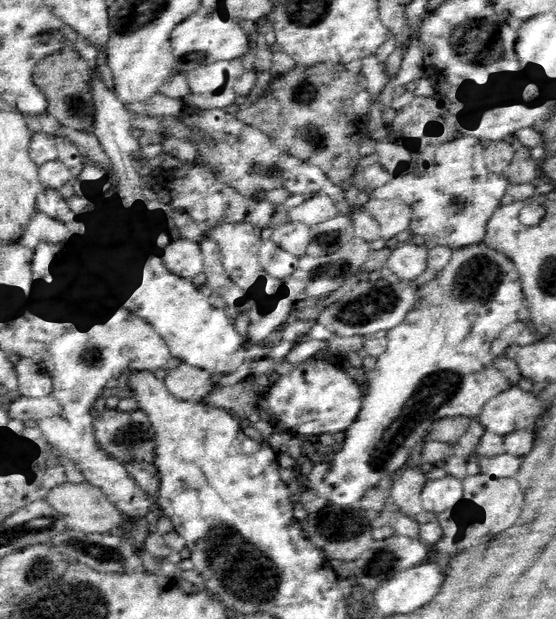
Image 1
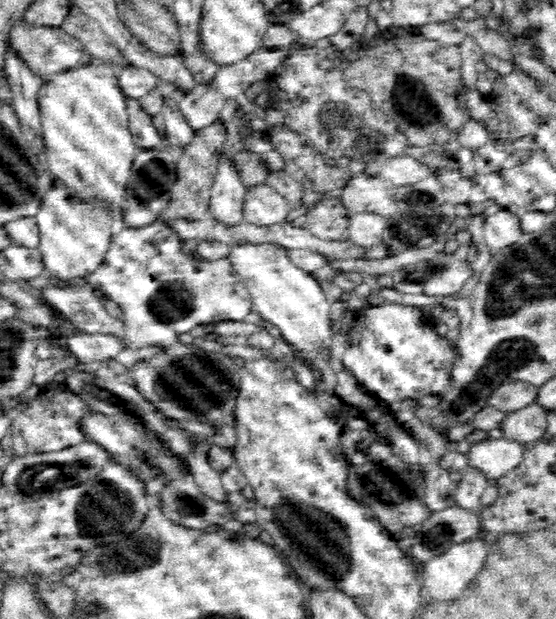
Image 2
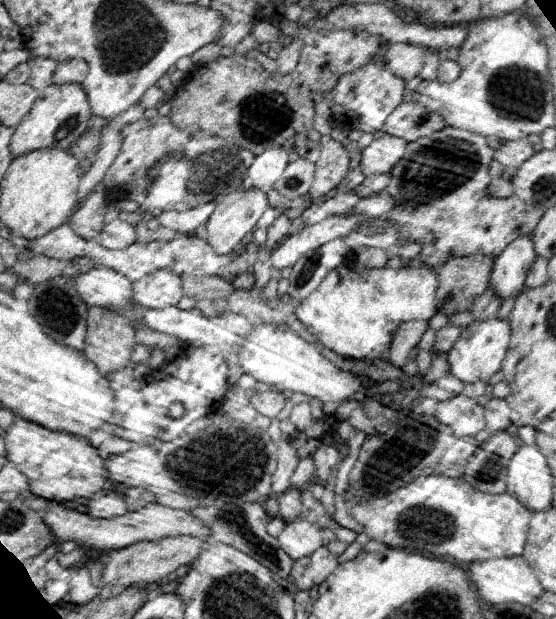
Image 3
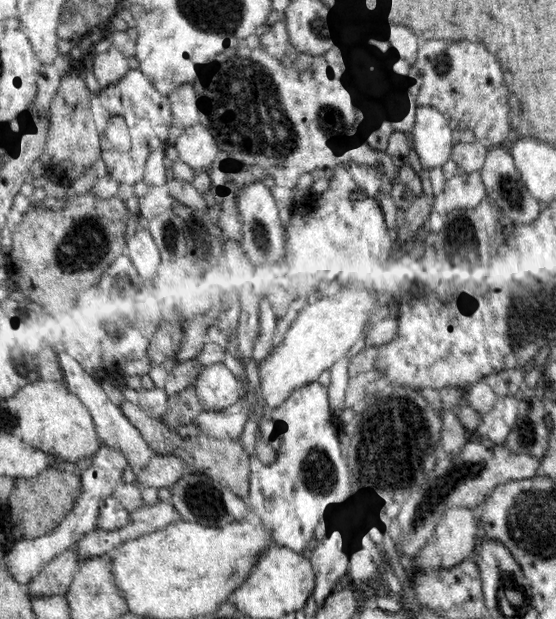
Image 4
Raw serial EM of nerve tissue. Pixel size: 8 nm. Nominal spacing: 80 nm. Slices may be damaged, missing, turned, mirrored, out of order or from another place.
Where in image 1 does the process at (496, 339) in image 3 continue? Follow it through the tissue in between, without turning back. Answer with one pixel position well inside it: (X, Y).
(439, 495)

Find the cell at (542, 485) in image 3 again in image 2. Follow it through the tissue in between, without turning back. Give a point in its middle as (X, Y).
(445, 575)

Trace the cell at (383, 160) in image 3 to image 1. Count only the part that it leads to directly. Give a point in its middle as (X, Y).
(408, 261)

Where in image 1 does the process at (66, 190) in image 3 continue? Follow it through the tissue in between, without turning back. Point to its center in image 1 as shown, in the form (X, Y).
(140, 53)

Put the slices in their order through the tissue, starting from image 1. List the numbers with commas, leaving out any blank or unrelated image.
1, 2, 4, 3

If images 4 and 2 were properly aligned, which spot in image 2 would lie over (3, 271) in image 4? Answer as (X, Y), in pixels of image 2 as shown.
(399, 24)

